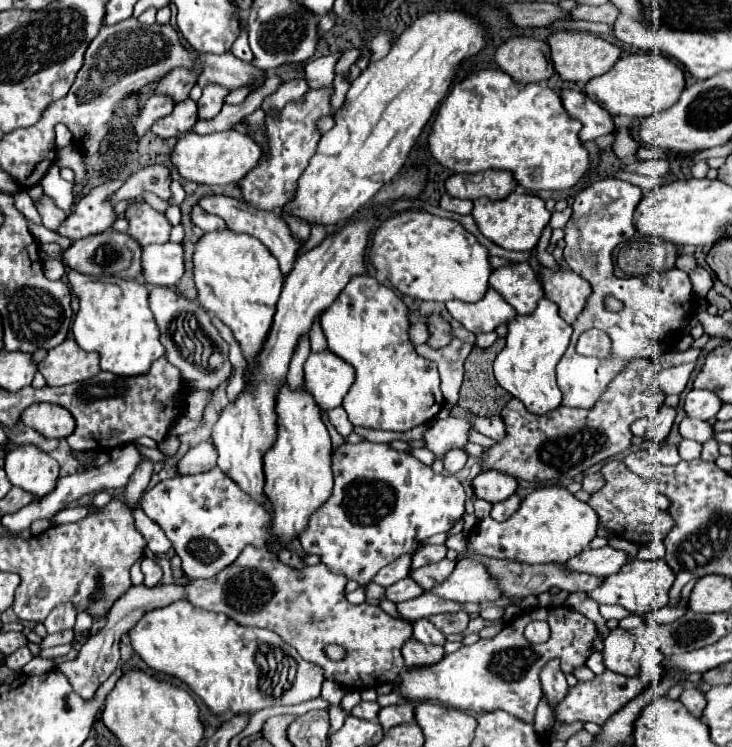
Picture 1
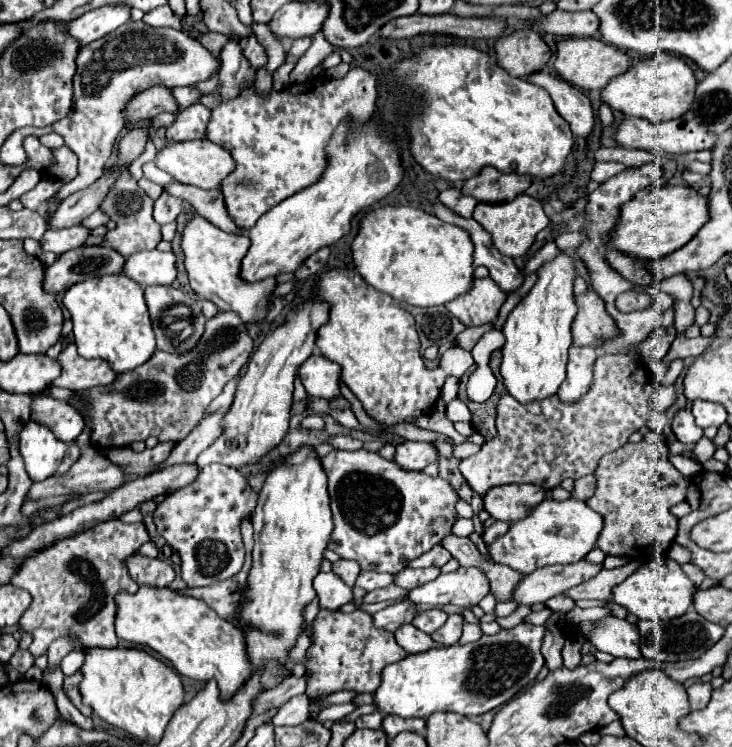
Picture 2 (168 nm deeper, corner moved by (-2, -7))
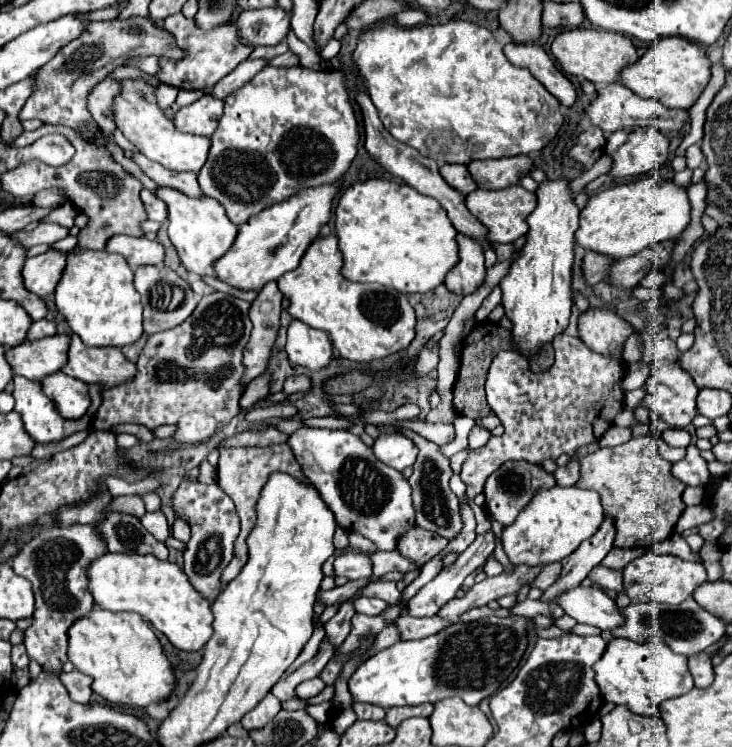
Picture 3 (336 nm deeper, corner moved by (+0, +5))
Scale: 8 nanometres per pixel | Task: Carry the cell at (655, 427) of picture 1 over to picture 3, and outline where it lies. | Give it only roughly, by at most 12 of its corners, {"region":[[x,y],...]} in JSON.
{"region":[[654,436],[580,460],[616,548],[670,538],[684,484]]}

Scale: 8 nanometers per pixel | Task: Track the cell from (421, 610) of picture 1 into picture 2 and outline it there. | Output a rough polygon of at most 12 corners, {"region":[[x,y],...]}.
{"region":[[408,598],[374,614],[374,624],[396,632],[416,618],[416,604]]}

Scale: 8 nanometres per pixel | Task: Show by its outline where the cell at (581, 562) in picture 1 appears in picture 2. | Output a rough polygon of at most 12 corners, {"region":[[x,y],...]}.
{"region":[[586,560],[538,568],[518,584],[518,604],[546,602],[590,580],[602,564]]}

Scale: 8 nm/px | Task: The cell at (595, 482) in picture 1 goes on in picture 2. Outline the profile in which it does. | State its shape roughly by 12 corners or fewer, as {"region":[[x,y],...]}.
{"region":[[594,476],[574,482],[572,496],[588,500],[596,492]]}

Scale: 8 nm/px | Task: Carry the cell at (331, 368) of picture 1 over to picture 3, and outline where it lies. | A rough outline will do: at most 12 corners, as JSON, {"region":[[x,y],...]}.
{"region":[[300,320],[288,326],[294,364],[320,370],[332,358],[328,332]]}

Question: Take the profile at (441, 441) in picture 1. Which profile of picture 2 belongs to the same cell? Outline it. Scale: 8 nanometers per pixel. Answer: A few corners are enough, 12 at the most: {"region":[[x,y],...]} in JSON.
{"region":[[432,442],[396,446],[396,462],[406,470],[422,470],[438,462]]}

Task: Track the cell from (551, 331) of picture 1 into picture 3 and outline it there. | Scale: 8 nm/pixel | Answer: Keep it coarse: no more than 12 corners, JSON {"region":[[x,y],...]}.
{"region":[[538,184],[526,244],[500,280],[524,356],[568,326],[578,206]]}

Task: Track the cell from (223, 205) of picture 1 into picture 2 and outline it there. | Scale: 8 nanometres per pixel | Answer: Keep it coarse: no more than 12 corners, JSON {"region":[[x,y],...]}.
{"region":[[178,184],[164,190],[190,202],[224,232],[244,234],[220,200],[220,190]]}

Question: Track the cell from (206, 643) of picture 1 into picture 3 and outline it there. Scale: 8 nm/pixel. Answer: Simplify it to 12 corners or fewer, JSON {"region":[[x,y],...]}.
{"region":[[106,552],[88,588],[112,612],[138,612],[178,650],[202,650],[212,608],[182,568]]}

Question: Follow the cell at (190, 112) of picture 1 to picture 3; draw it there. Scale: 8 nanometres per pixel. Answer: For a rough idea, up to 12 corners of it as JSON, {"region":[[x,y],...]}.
{"region":[[202,96],[180,108],[178,132],[212,136],[224,100]]}

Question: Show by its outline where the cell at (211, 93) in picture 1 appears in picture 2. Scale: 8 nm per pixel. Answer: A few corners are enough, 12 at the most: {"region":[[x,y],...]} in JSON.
{"region":[[228,34],[220,52],[220,100],[252,88],[256,68],[248,64],[238,34]]}

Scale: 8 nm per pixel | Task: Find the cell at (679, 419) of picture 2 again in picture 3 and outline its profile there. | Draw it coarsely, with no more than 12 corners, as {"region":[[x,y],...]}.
{"region":[[654,362],[640,402],[674,428],[692,424],[698,386],[678,362]]}

